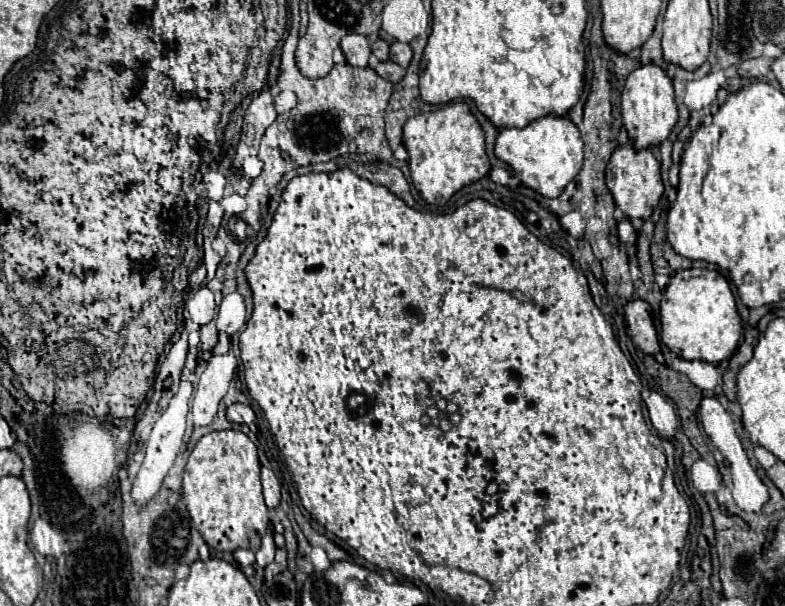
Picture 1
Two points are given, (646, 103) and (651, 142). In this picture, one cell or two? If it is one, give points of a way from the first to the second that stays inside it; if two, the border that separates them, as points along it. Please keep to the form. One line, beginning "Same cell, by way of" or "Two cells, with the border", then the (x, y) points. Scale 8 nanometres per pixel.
Same cell, by way of (650, 122)

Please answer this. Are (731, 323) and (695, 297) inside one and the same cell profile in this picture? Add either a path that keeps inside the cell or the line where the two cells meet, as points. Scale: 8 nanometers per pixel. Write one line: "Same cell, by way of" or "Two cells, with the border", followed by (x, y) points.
Same cell, by way of (718, 323)

